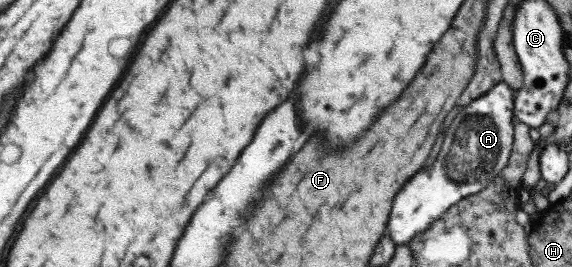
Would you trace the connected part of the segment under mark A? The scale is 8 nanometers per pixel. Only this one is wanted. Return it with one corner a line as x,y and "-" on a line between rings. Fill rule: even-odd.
501,81
465,105
455,115
455,119
449,123
449,129
447,129
445,139
441,143
441,153
437,155
435,163
425,167
417,175
413,175
393,199
393,207
391,207
385,235
388,235
388,238
391,238
396,246
407,244
420,231
427,229
427,226
435,218
441,216
455,202
481,191
504,168
511,152
514,94
515,91
510,88
510,85

